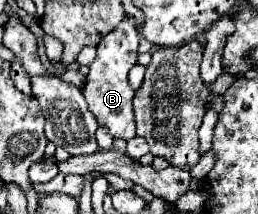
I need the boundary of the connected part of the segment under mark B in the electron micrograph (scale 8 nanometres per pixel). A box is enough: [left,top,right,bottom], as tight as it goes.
[83,16,139,140]

